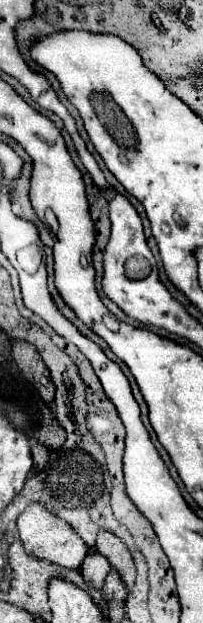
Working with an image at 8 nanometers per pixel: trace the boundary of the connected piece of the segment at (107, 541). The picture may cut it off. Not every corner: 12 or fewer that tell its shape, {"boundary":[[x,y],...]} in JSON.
{"boundary":[[99,530],[95,548],[131,590],[135,564],[113,532]]}

